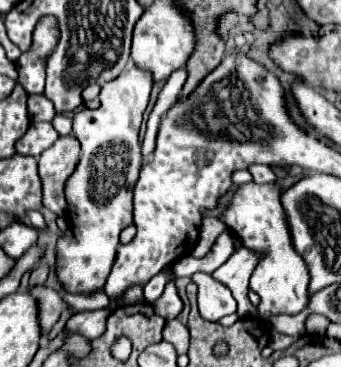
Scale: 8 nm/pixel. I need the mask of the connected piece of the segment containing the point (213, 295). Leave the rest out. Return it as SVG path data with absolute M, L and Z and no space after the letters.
M196 272L191 279L198 284L198 310L204 320L216 322L222 316L236 312L236 300L224 284L202 272Z

